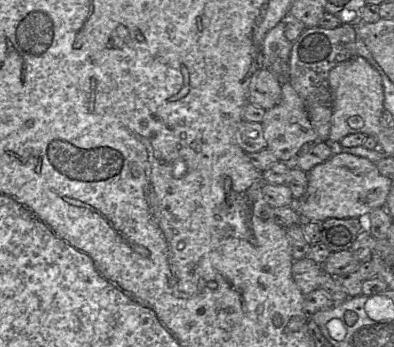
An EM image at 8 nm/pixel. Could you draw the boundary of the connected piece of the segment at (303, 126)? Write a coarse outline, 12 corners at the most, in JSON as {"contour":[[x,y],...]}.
{"contour":[[290,82],[261,122],[277,160],[292,163],[319,140]]}

